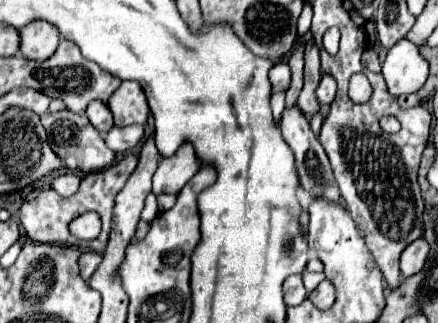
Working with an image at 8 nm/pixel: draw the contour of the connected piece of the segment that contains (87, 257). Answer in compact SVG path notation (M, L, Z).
M83 251L81 253L81 259L79 259L79 267L81 267L81 277L85 281L91 279L91 275L97 271L101 263L101 253L95 253L95 251Z

